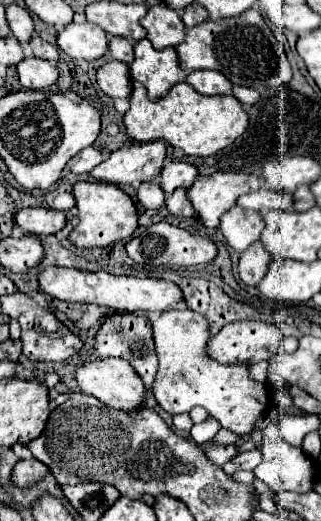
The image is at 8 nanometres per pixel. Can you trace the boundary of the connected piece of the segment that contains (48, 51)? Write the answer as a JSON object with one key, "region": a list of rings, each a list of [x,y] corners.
{"region":[[[33,36],[29,44],[31,44],[33,54],[35,54],[37,58],[43,58],[43,60],[49,60],[49,62],[57,62],[57,60],[59,60],[59,50],[57,50],[57,46],[41,40],[39,36]]]}

